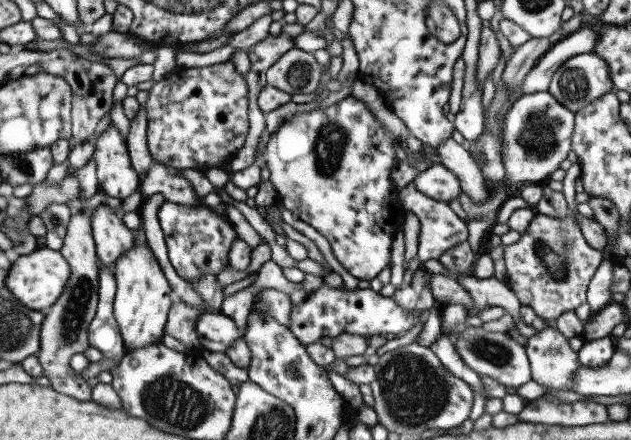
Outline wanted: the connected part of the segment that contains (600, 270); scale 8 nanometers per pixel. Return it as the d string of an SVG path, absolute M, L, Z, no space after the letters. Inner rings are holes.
M603 260L593 273L586 290L586 302L589 307L589 315L600 311L604 305L612 302L610 283L612 283L613 263Z

